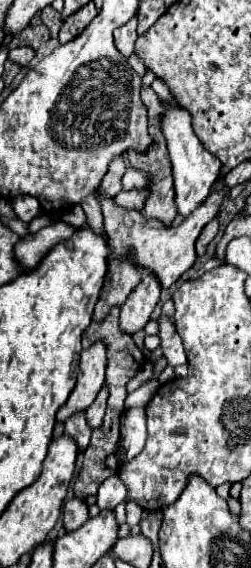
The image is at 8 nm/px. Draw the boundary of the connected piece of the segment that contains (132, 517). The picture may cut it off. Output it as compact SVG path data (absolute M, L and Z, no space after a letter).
M129 501L127 503L127 520L126 523L130 525L130 527L134 527L134 525L138 525L140 523L140 517L142 517L142 513L144 513L144 509L140 507L136 502Z

